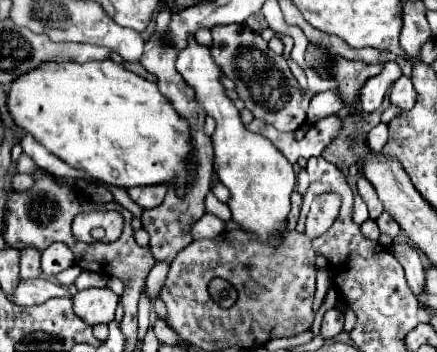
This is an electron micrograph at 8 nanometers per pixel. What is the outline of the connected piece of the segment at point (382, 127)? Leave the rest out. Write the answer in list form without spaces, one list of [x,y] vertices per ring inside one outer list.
[[[378,123],[370,133],[368,133],[368,143],[372,149],[382,149],[384,143],[388,139],[388,125],[386,123]]]

